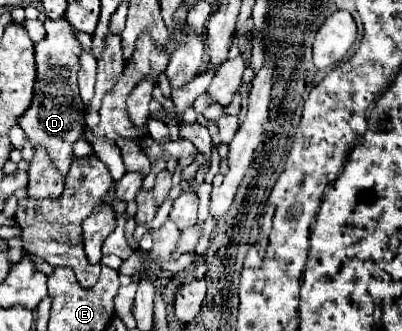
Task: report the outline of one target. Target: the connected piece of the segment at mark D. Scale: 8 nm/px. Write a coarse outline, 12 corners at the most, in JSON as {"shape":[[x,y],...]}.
{"shape":[[66,18],[44,20],[36,84],[18,118],[62,176],[84,130],[82,46]]}

